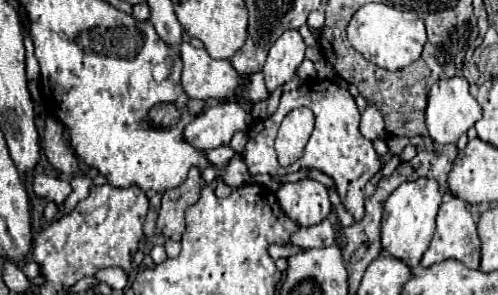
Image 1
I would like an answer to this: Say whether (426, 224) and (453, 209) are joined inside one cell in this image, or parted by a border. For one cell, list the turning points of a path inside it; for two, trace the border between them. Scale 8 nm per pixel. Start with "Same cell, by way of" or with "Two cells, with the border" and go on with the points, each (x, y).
Two cells, with the border (419, 268), (422, 256), (430, 247), (430, 242), (436, 233), (436, 218), (441, 203)

